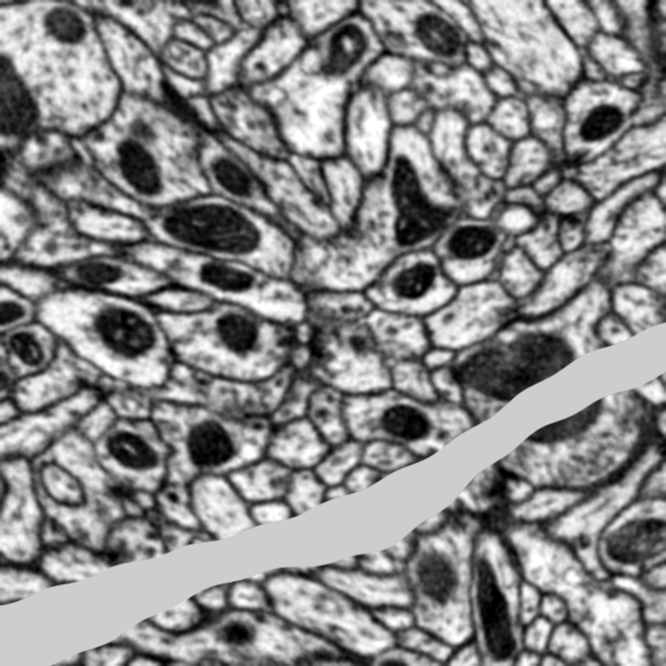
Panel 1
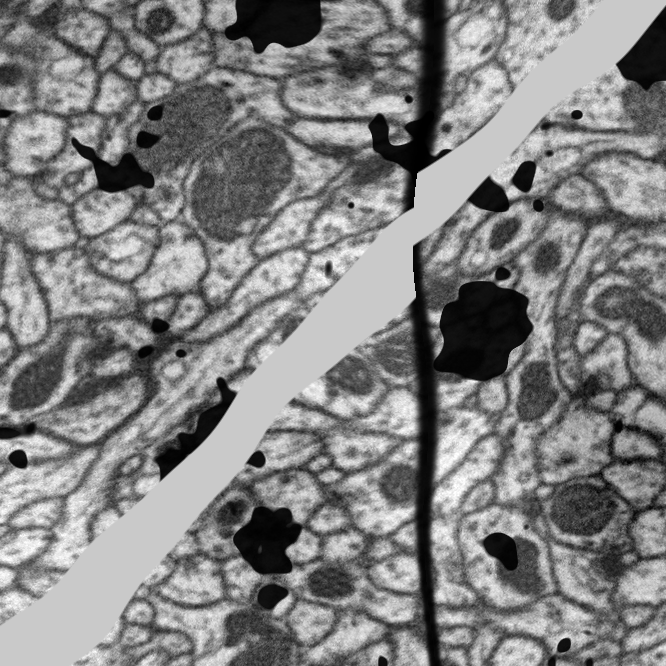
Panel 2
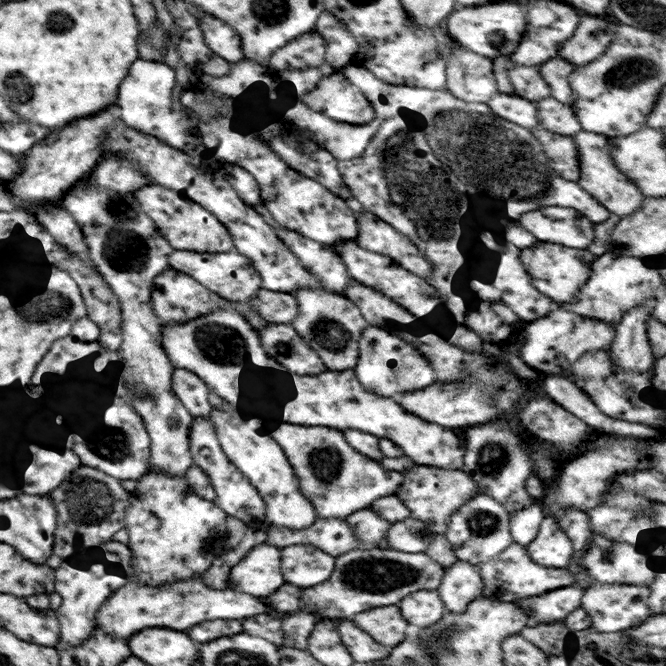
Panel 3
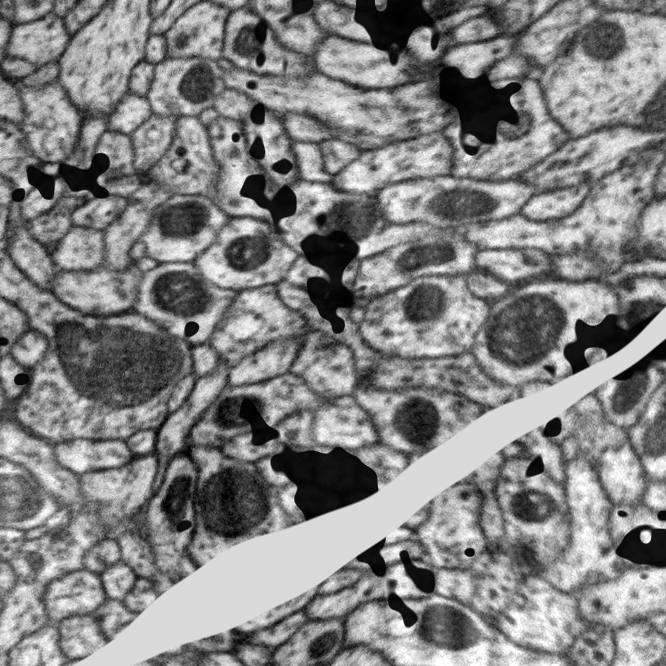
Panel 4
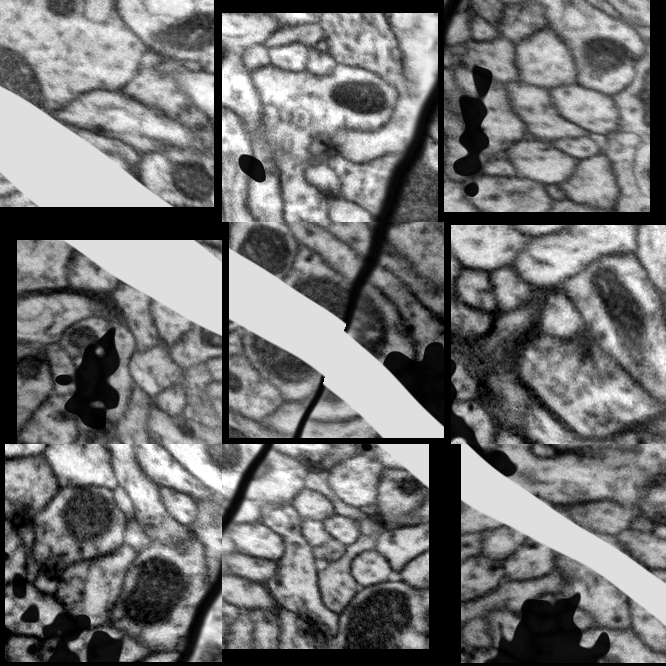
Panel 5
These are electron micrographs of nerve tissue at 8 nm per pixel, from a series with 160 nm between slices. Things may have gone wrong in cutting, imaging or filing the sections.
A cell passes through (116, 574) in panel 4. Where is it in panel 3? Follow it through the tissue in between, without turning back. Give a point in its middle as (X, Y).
(553, 548)

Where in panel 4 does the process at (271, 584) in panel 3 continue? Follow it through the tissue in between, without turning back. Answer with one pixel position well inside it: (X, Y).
(453, 534)

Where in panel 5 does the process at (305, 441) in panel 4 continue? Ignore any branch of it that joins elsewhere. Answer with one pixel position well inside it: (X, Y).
(369, 339)

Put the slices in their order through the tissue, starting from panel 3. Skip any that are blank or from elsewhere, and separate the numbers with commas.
3, 2, 5, 1, 4

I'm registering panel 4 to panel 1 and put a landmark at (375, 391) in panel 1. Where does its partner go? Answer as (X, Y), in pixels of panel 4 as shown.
(246, 375)

